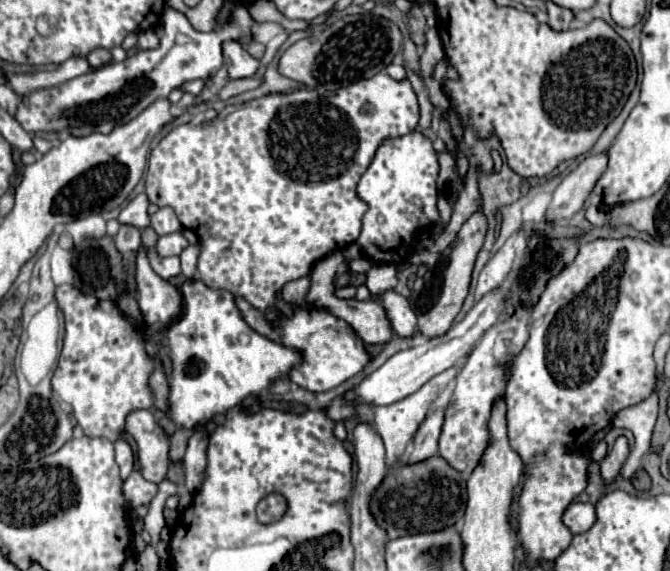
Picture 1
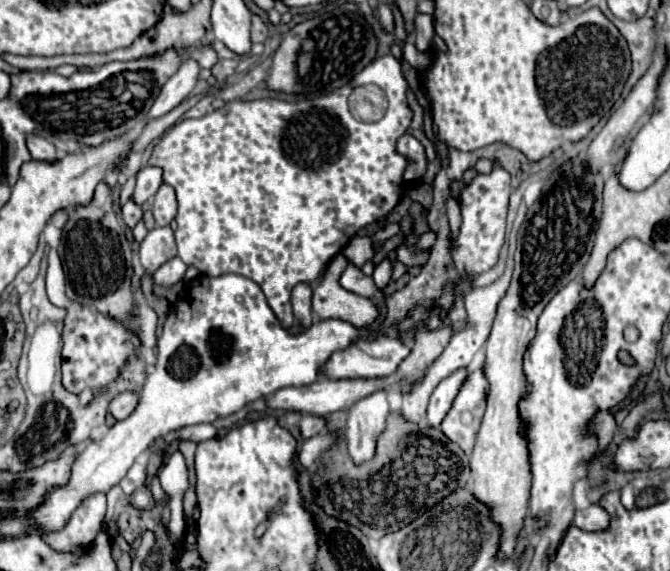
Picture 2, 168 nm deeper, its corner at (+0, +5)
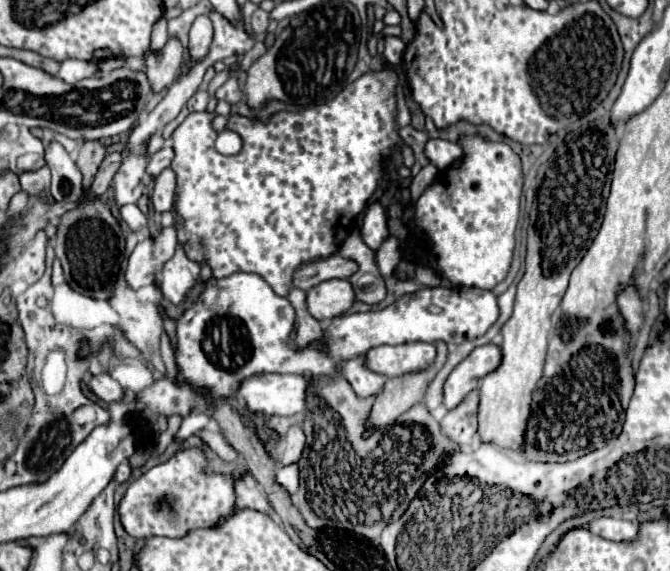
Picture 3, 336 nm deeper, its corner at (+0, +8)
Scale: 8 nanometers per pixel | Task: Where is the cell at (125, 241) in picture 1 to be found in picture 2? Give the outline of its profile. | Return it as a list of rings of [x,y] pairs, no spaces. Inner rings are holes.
[[[131,200],[121,208],[121,214],[123,214],[123,222],[125,222],[127,228],[135,228],[135,224],[137,224],[137,222],[141,220],[141,216],[143,216],[141,208],[139,208],[135,202],[131,202]]]

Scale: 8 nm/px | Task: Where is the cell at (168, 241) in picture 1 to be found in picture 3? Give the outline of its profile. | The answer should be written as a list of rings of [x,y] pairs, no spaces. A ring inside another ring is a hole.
[[[163,227],[159,231],[159,237],[145,239],[135,247],[135,251],[129,257],[127,269],[125,269],[125,281],[131,289],[139,289],[143,285],[151,285],[161,271],[163,263],[175,253],[177,245],[177,229],[175,227]]]

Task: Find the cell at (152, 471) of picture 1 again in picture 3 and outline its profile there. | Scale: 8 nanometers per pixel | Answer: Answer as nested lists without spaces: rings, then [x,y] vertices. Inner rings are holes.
[[[109,373],[93,375],[89,381],[89,387],[93,387],[93,393],[107,403],[119,401],[123,397],[123,387]]]

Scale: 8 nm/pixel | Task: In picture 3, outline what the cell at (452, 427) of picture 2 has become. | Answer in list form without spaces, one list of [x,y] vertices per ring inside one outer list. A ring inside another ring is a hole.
[[[471,391],[461,405],[451,409],[441,419],[441,431],[459,445],[469,445],[477,431],[477,407],[479,407],[479,391]]]

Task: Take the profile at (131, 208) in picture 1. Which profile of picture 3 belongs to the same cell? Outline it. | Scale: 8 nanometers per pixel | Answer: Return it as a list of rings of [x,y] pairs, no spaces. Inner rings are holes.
[[[163,147],[161,151],[157,151],[155,155],[153,155],[153,159],[151,159],[151,163],[147,165],[147,175],[151,175],[151,177],[157,177],[165,167],[169,167],[169,163],[171,163],[171,159],[173,159],[173,147]]]

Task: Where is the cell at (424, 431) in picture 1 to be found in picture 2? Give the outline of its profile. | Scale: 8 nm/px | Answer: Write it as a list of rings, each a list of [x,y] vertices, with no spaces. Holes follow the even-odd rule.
[[[457,370],[455,374],[451,374],[451,378],[445,378],[437,388],[435,392],[431,394],[431,400],[429,400],[429,408],[427,408],[427,422],[431,428],[439,428],[445,414],[449,412],[457,392],[459,392],[459,386],[463,384],[463,378],[465,378],[465,370]]]

